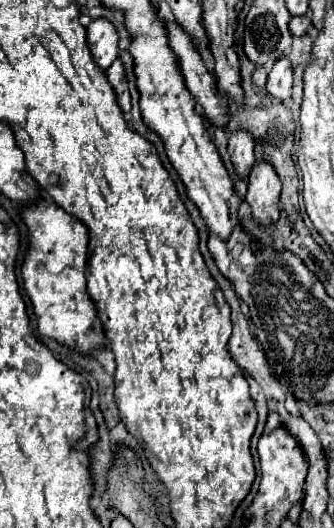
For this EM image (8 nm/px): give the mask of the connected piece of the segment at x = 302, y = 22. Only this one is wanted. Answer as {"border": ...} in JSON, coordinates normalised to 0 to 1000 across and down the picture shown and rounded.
{"border":[[[877,32],[865,40],[865,55],[871,55],[871,63],[883,70],[907,70],[925,51],[931,51],[931,36],[925,32]]]}

